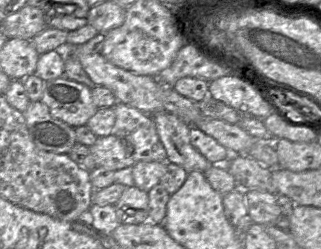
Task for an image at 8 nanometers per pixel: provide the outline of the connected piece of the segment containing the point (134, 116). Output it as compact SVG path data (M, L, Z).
M117 102L113 110L116 122L112 134L121 139L135 162L168 161L151 115L122 102Z

